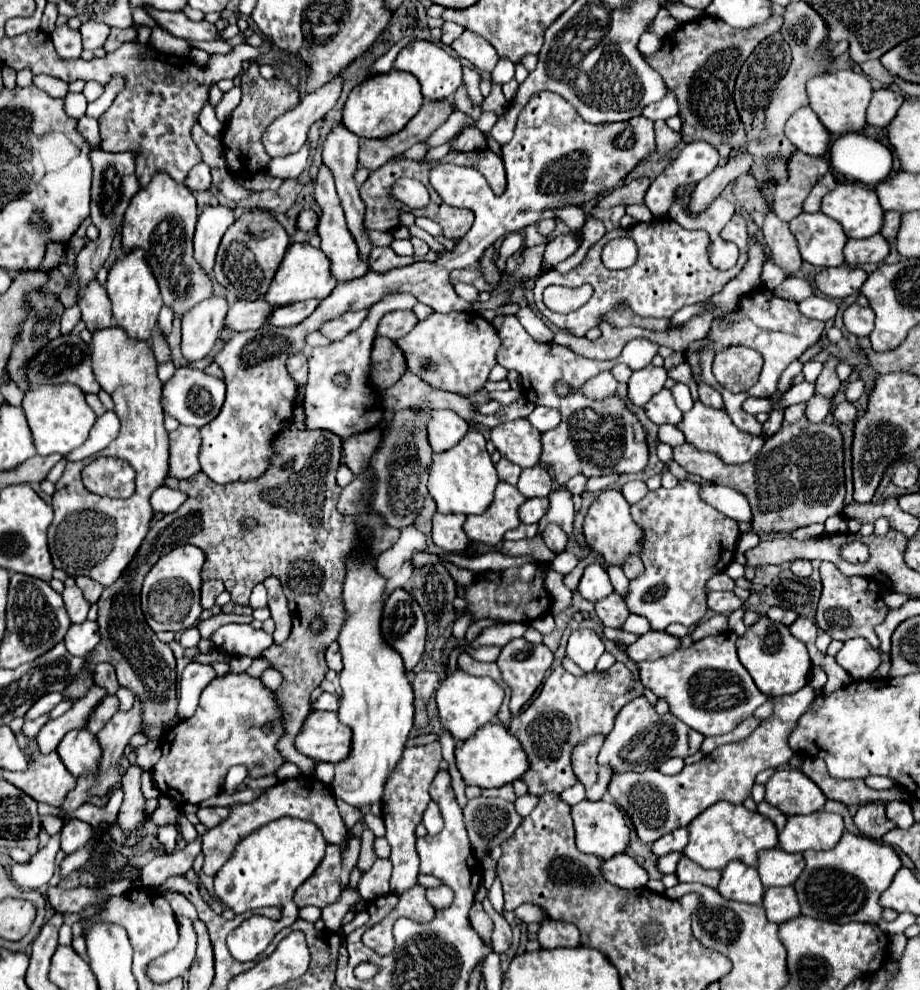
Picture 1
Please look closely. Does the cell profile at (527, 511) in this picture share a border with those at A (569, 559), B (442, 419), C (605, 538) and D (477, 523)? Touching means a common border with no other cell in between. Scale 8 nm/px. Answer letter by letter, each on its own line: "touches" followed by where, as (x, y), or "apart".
A: apart
B: apart
C: apart
D: touches (517, 511)

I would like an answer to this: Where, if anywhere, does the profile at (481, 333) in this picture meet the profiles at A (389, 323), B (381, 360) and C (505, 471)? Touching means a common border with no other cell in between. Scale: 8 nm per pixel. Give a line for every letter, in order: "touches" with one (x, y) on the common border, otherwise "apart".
A: touches (409, 332)
B: touches (402, 354)
C: apart

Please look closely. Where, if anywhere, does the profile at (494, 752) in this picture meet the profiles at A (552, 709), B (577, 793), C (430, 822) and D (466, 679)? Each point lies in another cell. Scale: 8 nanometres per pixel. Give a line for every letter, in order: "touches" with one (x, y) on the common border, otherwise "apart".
A: touches (521, 747)
B: apart
C: apart
D: touches (474, 733)

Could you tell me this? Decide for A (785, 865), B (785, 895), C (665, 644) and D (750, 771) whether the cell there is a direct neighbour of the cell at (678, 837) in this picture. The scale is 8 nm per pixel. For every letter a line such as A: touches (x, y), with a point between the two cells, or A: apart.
A: apart
B: apart
C: apart
D: touches (661, 836)

